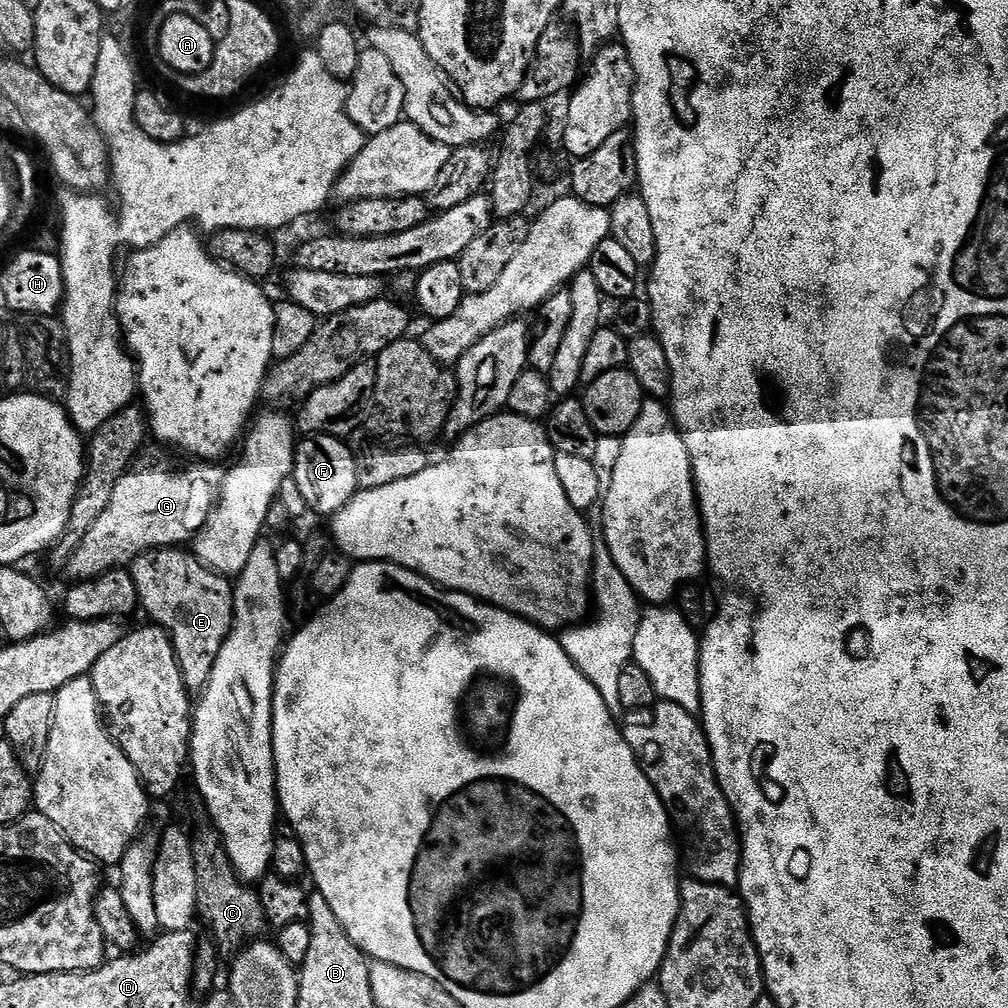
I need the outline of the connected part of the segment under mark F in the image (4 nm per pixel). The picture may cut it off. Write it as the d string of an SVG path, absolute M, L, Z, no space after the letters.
M309 435L301 439L296 446L296 467L294 475L302 498L306 498L313 513L321 512L325 518L331 518L341 512L356 497L360 488L358 474L360 465L357 453L347 448L343 439L334 436Z

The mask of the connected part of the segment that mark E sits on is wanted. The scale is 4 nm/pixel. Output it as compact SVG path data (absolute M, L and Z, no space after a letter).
M179 547L144 552L130 565L137 597L153 625L169 633L189 693L203 693L214 662L232 629L234 584L227 576L201 564L191 551Z

